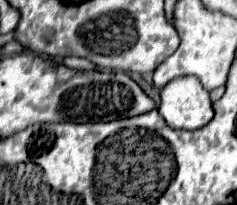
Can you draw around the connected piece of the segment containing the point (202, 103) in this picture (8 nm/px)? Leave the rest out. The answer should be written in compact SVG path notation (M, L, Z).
M178 78L168 84L160 96L162 104L158 112L166 124L176 130L198 130L214 116L210 94L204 92L198 78Z

